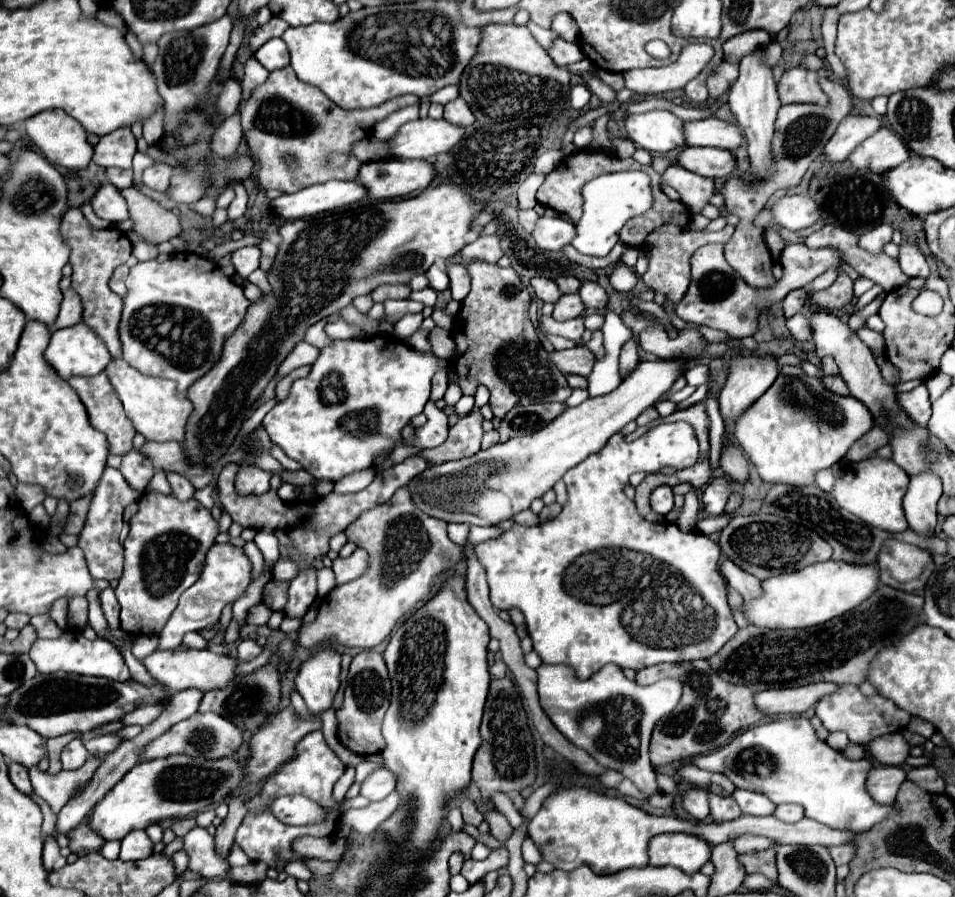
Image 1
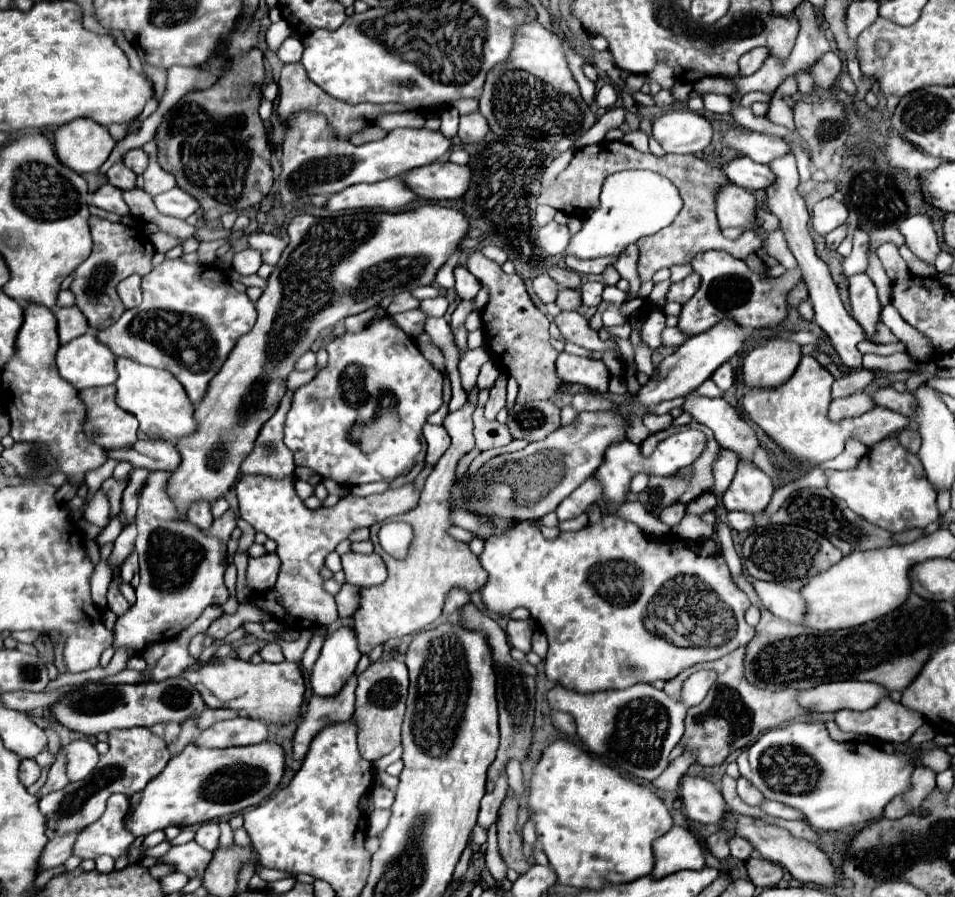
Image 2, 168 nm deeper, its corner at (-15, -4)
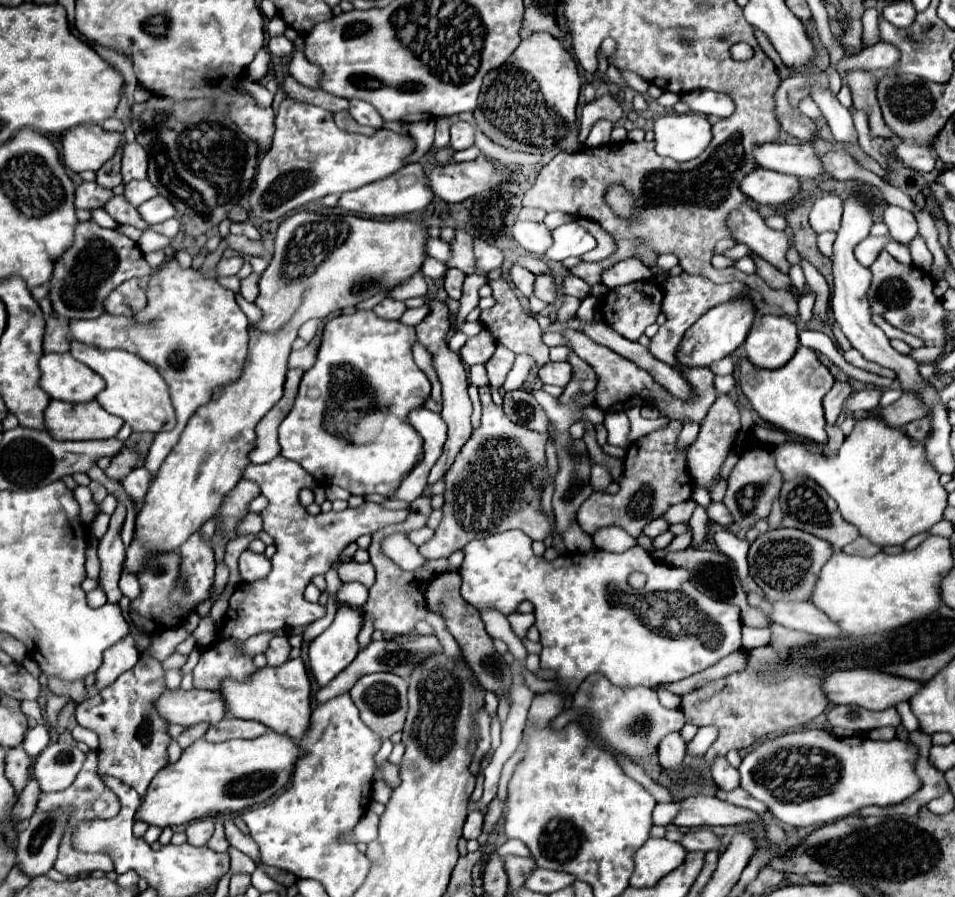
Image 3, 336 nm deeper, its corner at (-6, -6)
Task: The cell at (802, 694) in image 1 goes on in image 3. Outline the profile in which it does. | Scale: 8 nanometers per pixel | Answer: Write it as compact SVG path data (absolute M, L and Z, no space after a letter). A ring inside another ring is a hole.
M850 669L850 671L832 673L830 677L822 679L820 687L828 703L832 705L858 705L870 711L882 711L882 709L894 707L900 701L908 701L920 689L920 683L886 675L886 673L878 673L878 671L870 671L870 669Z

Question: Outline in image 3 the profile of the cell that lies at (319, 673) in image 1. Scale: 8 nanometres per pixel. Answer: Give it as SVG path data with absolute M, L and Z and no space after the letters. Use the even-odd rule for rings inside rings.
M338 607L336 611L336 619L332 621L332 625L320 635L316 637L312 643L310 643L310 651L308 651L308 657L310 657L310 671L316 679L316 683L320 687L328 685L342 669L346 669L354 657L358 655L358 643L356 643L356 637L358 637L358 631L362 627L362 615L352 609L352 607Z

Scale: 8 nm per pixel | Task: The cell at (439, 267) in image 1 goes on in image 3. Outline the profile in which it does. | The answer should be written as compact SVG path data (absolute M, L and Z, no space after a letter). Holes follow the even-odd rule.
M428 257L424 261L424 265L422 265L422 275L424 277L430 277L430 279L444 279L446 271L448 271L448 267L444 263L432 259L432 257Z

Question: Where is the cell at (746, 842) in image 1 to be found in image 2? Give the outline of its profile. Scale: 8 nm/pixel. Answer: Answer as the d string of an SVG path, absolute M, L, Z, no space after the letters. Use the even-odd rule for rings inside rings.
M739 835L729 839L729 849L731 849L731 857L741 859L741 861L747 861L751 857L751 853L753 853L753 845L747 839L739 837Z

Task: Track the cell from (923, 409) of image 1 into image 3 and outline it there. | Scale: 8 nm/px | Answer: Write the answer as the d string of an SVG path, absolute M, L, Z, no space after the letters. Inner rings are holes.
M874 387L874 389L864 389L864 391L858 391L854 393L846 405L844 405L844 413L846 415L852 415L854 411L870 411L870 409L876 409L878 403L880 403L880 397L882 397L882 389L880 387Z

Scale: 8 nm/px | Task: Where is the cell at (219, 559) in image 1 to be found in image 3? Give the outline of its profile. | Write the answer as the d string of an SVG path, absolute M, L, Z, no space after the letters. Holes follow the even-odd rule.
M166 669L164 671L164 679L166 679L166 687L168 689L180 689L182 669Z

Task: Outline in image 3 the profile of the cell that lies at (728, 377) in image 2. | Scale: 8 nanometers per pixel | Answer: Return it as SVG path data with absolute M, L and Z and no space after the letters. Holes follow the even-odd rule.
M726 357L726 359L720 359L718 363L712 363L710 365L710 371L714 375L730 375L732 373L732 359Z

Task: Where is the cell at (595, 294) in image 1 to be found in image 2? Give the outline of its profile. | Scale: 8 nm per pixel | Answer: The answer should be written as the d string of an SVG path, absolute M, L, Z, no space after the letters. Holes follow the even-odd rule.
M583 283L581 285L581 297L583 303L589 307L597 307L601 303L601 293L603 293L603 283Z

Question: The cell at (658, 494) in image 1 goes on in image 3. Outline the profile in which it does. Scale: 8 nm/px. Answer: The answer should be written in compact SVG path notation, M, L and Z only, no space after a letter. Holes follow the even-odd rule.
M658 517L658 519L652 519L652 521L644 527L644 535L650 537L650 539L654 539L654 537L658 537L660 533L664 533L668 527L670 527L670 525L666 523L666 519L664 519L664 517Z

